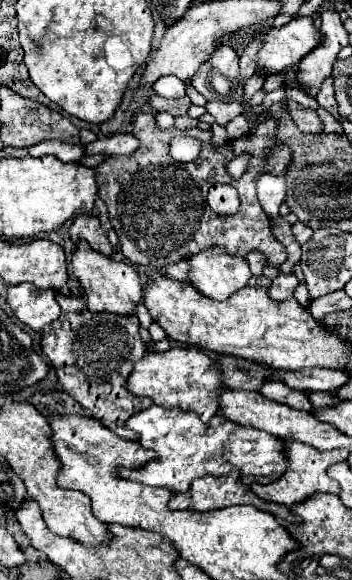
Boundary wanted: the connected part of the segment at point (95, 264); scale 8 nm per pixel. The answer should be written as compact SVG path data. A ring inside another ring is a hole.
M85 242L77 244L77 248L73 252L71 266L73 266L77 280L83 286L87 306L91 312L109 312L109 314L117 314L117 316L133 316L137 310L137 304L143 302L143 286L141 286L139 274L133 266L129 266L125 262L115 262L107 256L101 256L99 252L93 252L93 248L89 248L89 244L85 244Z

